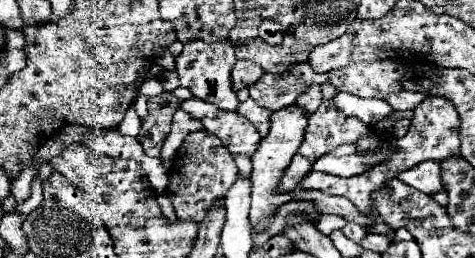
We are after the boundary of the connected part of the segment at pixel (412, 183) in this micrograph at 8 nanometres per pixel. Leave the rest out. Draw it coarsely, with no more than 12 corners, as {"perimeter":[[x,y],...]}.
{"perimeter":[[423,161],[399,175],[427,195],[443,189],[437,161]]}

